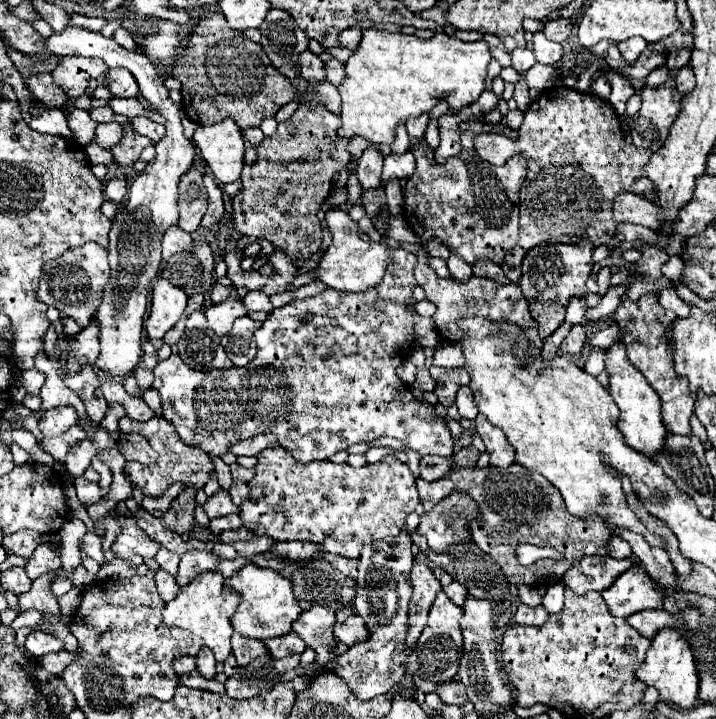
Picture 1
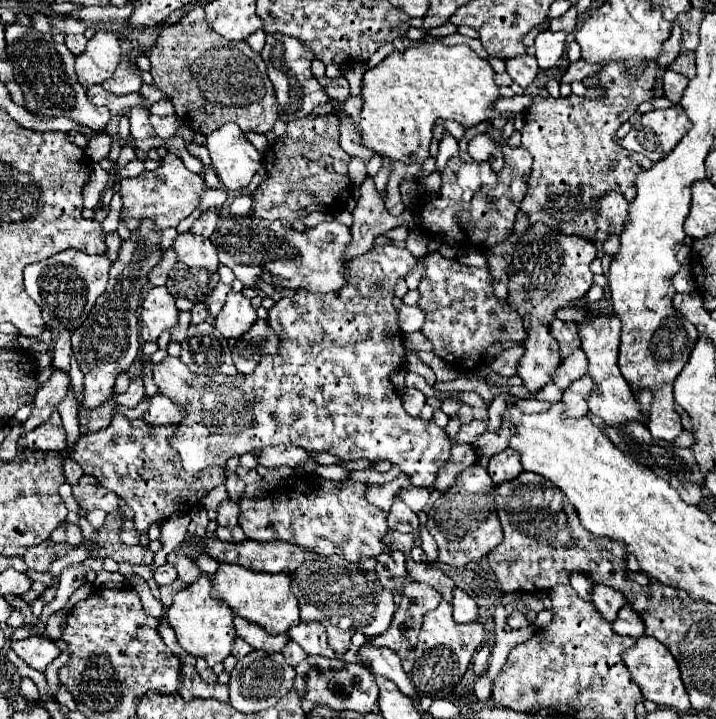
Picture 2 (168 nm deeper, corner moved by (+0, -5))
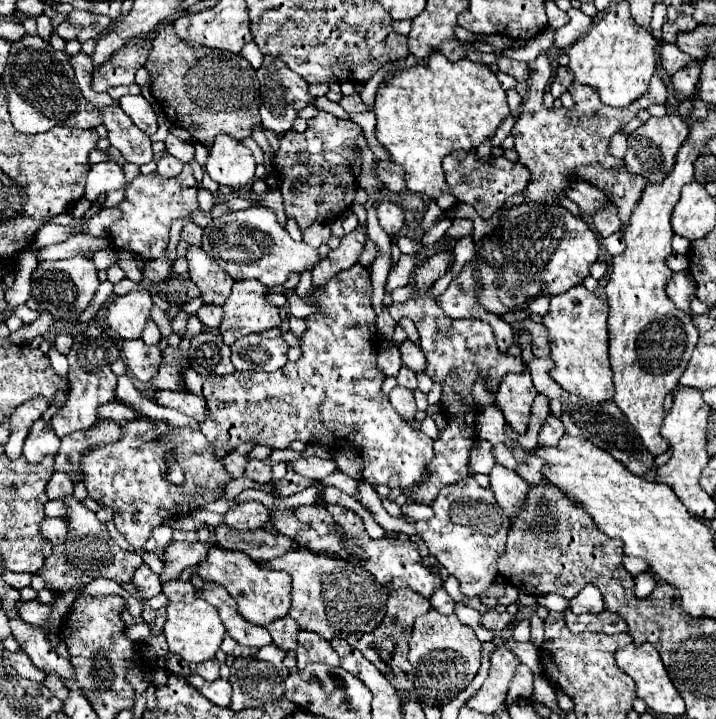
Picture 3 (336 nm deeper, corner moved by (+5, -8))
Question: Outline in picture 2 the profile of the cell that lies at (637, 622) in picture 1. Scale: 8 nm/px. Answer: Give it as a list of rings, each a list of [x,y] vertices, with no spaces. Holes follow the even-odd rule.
[[[623,605],[619,609],[617,619],[611,623],[611,629],[619,635],[631,635],[631,637],[641,637],[645,631],[645,625],[641,621],[641,617],[637,617],[637,613],[633,613],[633,609],[629,609],[629,605]]]

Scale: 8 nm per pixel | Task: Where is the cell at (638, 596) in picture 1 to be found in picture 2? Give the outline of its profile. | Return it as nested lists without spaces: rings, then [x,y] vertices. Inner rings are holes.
[[[593,585],[591,603],[607,621],[615,621],[617,611],[627,601],[625,601],[625,597],[621,597],[621,593],[617,593],[615,589],[609,589],[607,585]]]

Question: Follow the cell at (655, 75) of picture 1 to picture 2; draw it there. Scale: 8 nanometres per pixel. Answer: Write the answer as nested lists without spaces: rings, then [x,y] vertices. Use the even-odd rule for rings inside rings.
[[[671,69],[665,71],[665,75],[663,75],[663,89],[665,89],[665,97],[667,97],[669,101],[679,103],[687,85],[689,85],[689,79],[687,79],[685,75],[675,73],[675,71],[671,71]]]

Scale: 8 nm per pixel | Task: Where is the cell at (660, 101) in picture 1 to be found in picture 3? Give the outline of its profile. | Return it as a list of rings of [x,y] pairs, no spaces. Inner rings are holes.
[[[666,114],[662,118],[648,118],[640,128],[628,134],[628,150],[626,150],[626,166],[632,174],[642,174],[648,182],[662,182],[664,176],[672,170],[678,148],[688,136],[686,122],[676,114]]]

